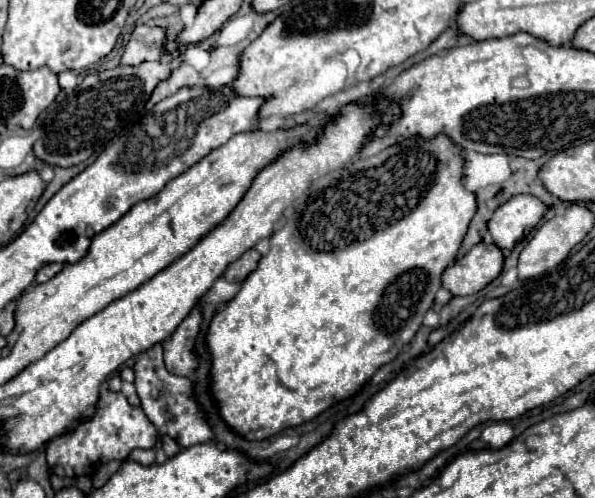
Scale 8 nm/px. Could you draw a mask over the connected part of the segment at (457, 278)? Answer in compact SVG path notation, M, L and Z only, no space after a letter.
M478 243L474 245L462 259L448 265L442 273L442 287L448 289L452 295L474 295L484 289L492 279L498 277L502 269L502 251L494 243Z

